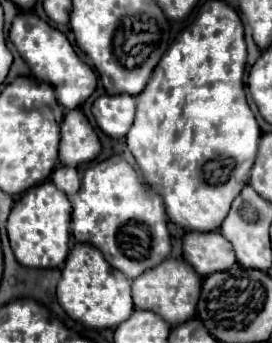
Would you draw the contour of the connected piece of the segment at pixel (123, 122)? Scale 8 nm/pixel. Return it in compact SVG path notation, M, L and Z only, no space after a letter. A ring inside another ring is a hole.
M102 95L92 105L92 115L98 127L114 137L120 139L128 133L136 111L136 99L132 95Z

